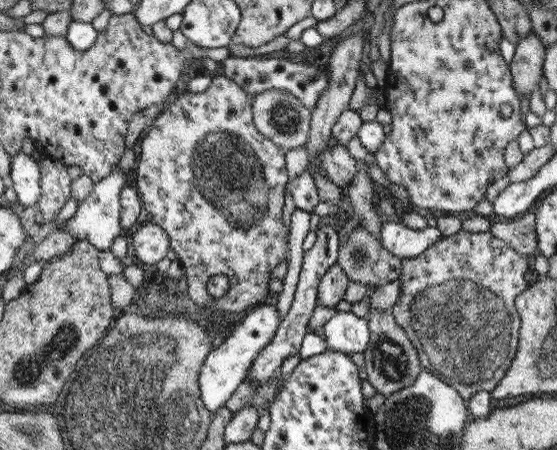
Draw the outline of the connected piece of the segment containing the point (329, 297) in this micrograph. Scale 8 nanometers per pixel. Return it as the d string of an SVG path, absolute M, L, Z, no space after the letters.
M338 264L330 266L318 284L318 298L316 298L318 306L336 310L336 306L344 300L348 282L350 282L348 276L344 274L344 270Z

